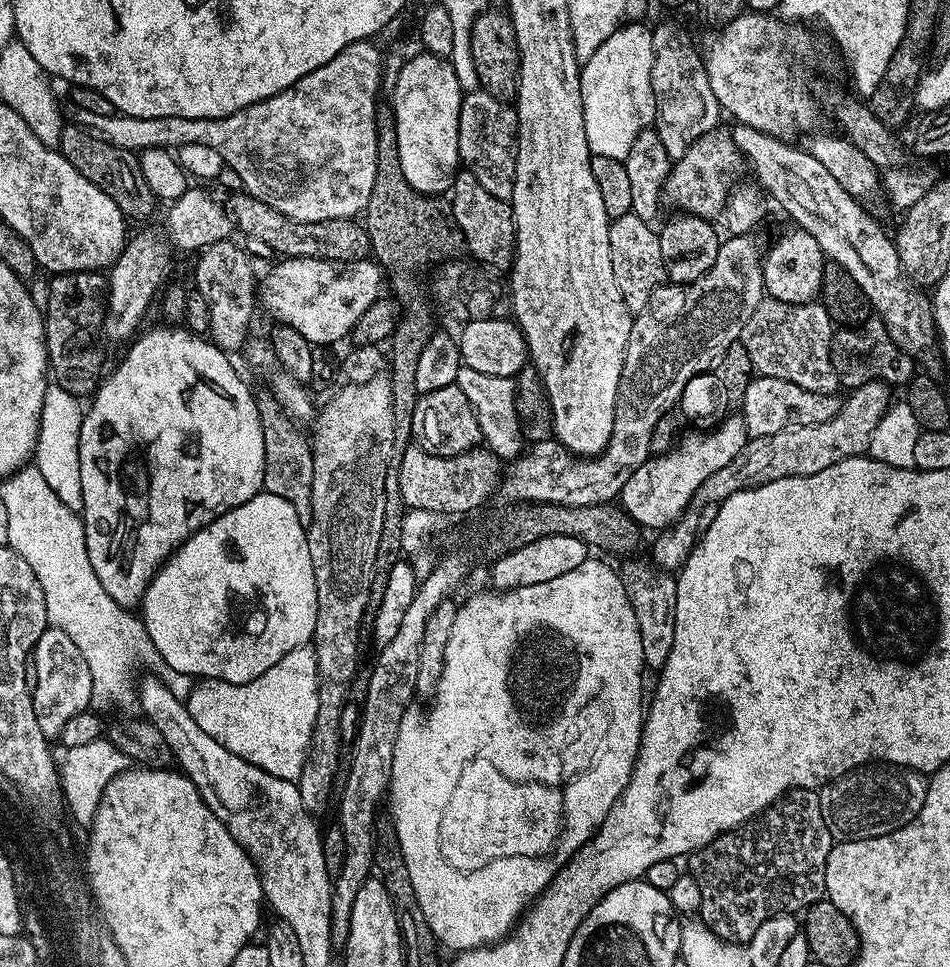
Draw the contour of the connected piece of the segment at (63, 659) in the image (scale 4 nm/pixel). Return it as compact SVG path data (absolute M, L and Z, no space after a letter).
M49 626L45 628L42 638L34 649L34 687L32 690L34 718L38 718L38 726L42 726L42 734L49 738L59 737L66 724L78 714L89 711L93 703L90 666L86 666L84 659L78 654L67 656L56 648L48 652L48 647L56 639L61 639L61 636L59 628Z

